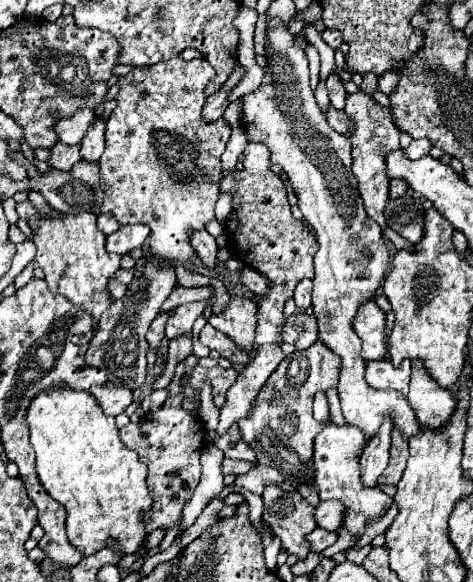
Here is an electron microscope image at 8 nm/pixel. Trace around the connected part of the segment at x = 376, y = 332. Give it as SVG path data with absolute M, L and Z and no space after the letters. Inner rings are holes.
M368 301L366 307L360 307L360 315L356 315L356 335L362 339L362 359L374 361L384 359L388 355L386 343L386 315L374 303Z

